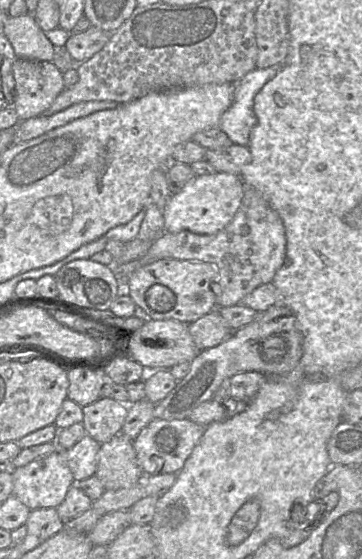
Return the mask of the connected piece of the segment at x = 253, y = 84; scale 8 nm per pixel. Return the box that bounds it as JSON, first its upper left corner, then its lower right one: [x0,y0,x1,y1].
[218,66,280,145]

